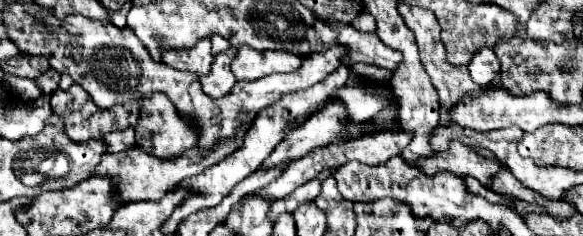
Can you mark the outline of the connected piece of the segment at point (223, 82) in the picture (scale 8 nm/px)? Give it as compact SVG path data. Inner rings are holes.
M235 47L227 49L225 53L219 53L211 65L211 71L199 79L203 93L209 95L211 99L219 99L219 97L227 95L231 91L231 87L235 85L235 77L229 67L233 53L235 53Z

